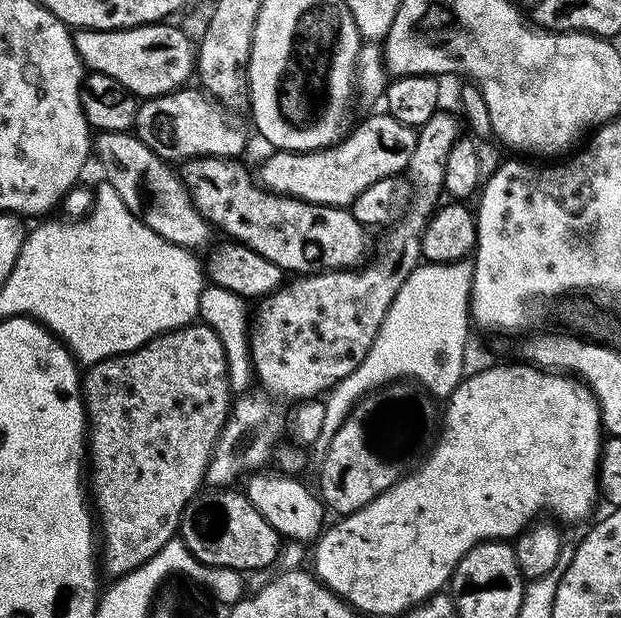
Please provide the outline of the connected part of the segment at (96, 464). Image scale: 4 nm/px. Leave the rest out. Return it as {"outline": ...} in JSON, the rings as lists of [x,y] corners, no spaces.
{"outline":[[[191,323],[182,329],[173,329],[170,333],[161,333],[153,337],[147,345],[141,345],[136,351],[121,353],[115,357],[104,359],[100,363],[89,366],[82,377],[82,400],[86,402],[86,419],[88,422],[88,477],[94,480],[94,493],[98,496],[98,509],[102,512],[100,521],[100,569],[107,578],[122,577],[128,571],[140,567],[164,543],[175,540],[179,536],[178,524],[187,503],[203,488],[206,480],[206,468],[214,454],[214,448],[226,416],[230,413],[232,394],[229,387],[229,371],[226,366],[224,345],[220,336],[212,327],[203,323]]]}

